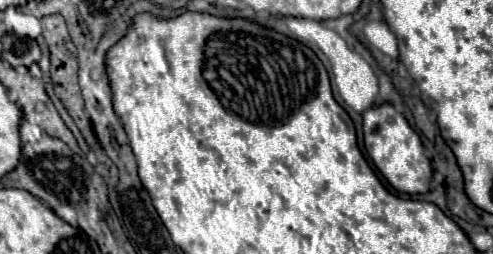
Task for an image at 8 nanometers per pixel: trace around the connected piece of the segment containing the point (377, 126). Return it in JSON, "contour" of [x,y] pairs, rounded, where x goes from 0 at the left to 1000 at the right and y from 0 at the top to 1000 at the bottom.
{"contour":[[[795,409],[755,417],[738,449],[738,575],[775,677],[775,693],[791,717],[795,740],[819,764],[864,764],[876,709],[872,630],[860,614],[860,575],[852,535],[836,512],[819,449],[803,441]]]}

